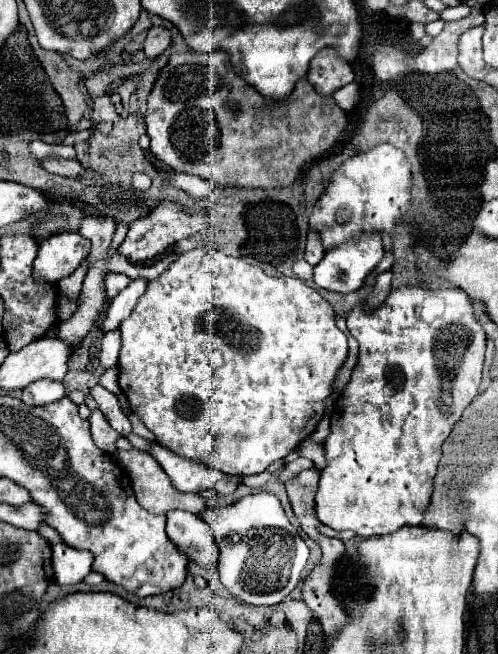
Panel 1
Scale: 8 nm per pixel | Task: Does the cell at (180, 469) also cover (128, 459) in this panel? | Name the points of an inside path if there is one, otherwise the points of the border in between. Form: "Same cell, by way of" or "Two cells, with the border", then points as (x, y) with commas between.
Two cells, with the border (150, 452), (160, 463), (168, 478), (170, 478), (172, 486), (178, 492), (199, 493)

